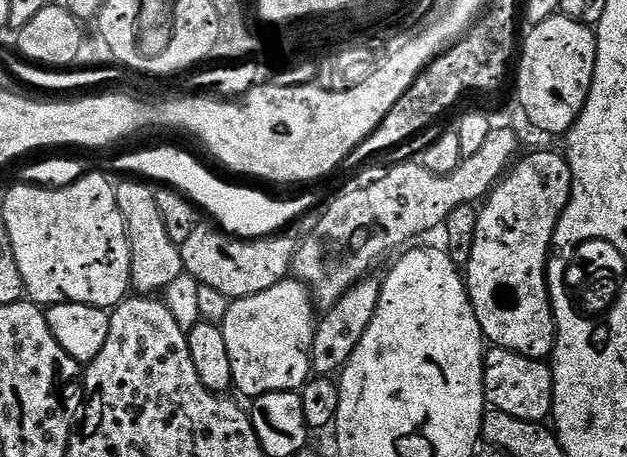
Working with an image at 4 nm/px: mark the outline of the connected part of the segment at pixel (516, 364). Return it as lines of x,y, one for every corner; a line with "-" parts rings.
495,347
485,352
484,399
491,408
506,411
506,415
514,415
514,419
544,423
551,418
555,390
551,364

